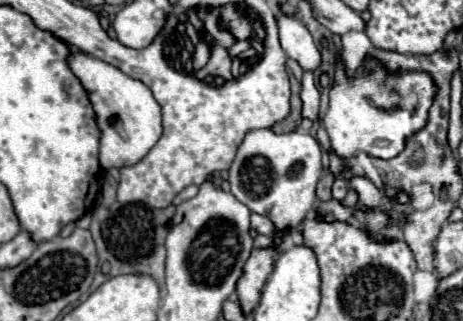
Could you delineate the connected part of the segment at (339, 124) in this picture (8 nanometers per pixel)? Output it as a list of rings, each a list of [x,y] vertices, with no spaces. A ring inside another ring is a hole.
[[[366,59],[362,75],[348,79],[338,65],[330,89],[330,109],[322,123],[340,157],[352,157],[356,151],[364,151],[372,157],[390,159],[402,151],[404,139],[410,133],[424,127],[434,93],[434,83],[426,73],[388,75],[374,59]]]

